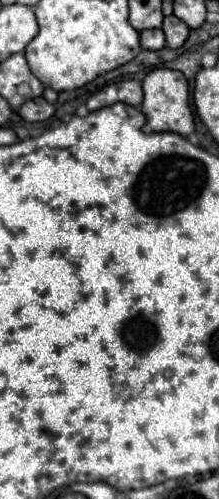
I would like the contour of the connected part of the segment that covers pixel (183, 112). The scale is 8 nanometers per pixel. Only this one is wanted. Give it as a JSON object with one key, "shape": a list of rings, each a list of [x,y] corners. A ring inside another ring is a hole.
{"shape":[[[155,68],[143,80],[143,104],[141,112],[147,116],[147,124],[143,126],[145,132],[175,132],[181,136],[189,136],[195,132],[193,112],[189,108],[189,84],[183,72],[169,70],[169,68]]]}

